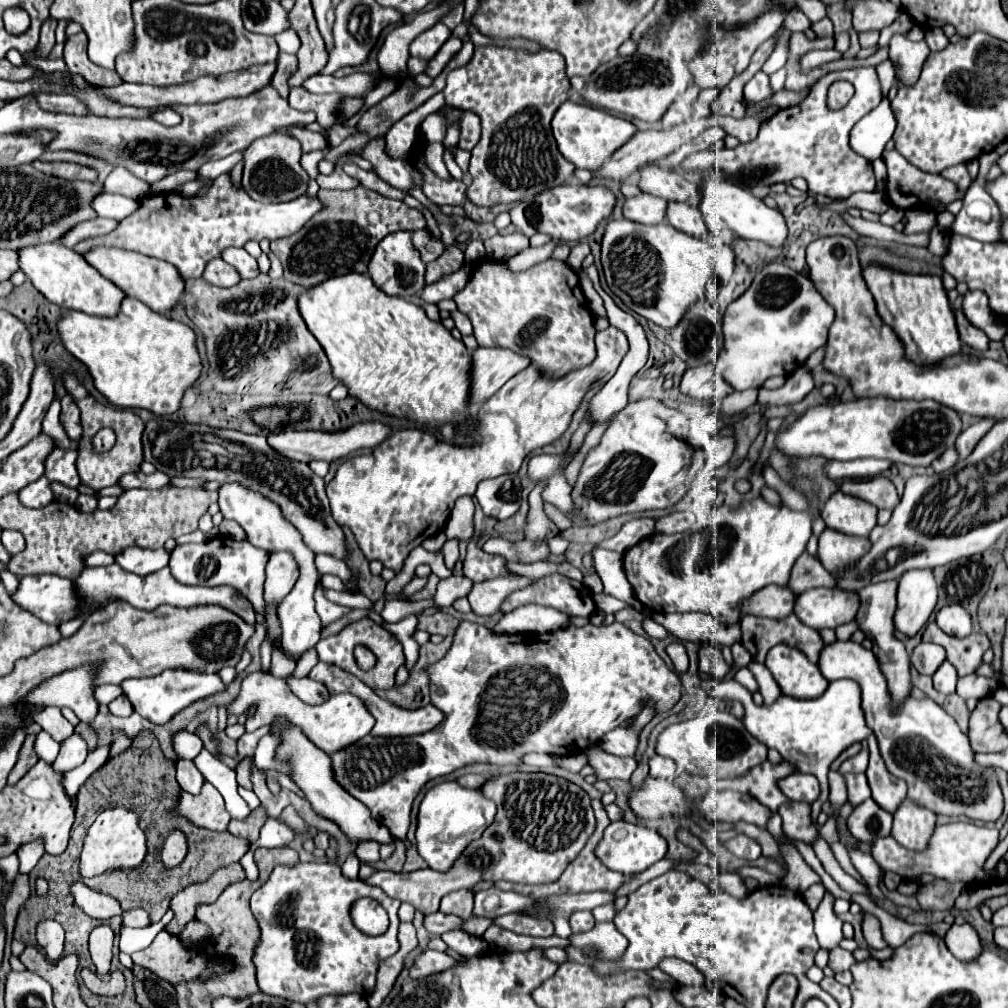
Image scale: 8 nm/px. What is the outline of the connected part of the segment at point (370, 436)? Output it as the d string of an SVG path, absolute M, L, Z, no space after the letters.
M361 422L361 424L351 426L345 432L325 432L320 430L297 431L288 427L279 432L271 432L267 436L267 442L281 456L287 456L289 460L297 460L297 462L309 464L313 460L325 460L325 462L341 460L341 458L345 458L347 454L351 454L351 452L355 452L359 448L373 448L373 446L381 444L381 440L385 436L389 436L389 428L387 426L383 426L379 422Z

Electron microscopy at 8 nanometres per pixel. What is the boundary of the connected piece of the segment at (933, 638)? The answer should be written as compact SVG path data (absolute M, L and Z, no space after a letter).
M935 622L927 624L923 632L923 642L941 644L947 650L947 660L957 668L959 676L973 674L983 664L983 654L991 648L991 640L983 632L971 634L967 638L955 638L941 632Z

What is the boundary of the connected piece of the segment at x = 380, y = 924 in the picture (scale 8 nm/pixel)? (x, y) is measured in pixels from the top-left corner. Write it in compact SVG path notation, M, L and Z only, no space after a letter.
M371 898L355 900L355 904L351 906L351 920L361 932L371 936L383 934L389 924L387 912L383 910L383 906Z

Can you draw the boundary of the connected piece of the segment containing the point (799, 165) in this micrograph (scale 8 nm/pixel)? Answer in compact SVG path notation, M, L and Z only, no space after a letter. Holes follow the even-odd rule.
M873 66L831 72L811 88L809 96L799 106L779 110L775 116L765 120L755 140L739 144L733 150L725 148L717 154L709 154L707 168L719 166L731 182L739 182L741 186L747 186L747 182L749 186L771 186L777 182L791 182L801 176L807 180L813 194L829 196L833 200L845 200L859 190L871 192L875 190L873 166L867 158L851 150L849 132L855 122L863 118L865 110L869 112L879 106L881 98L881 84ZM835 80L849 80L855 86L853 98L841 110L831 110L827 106L827 90Z

